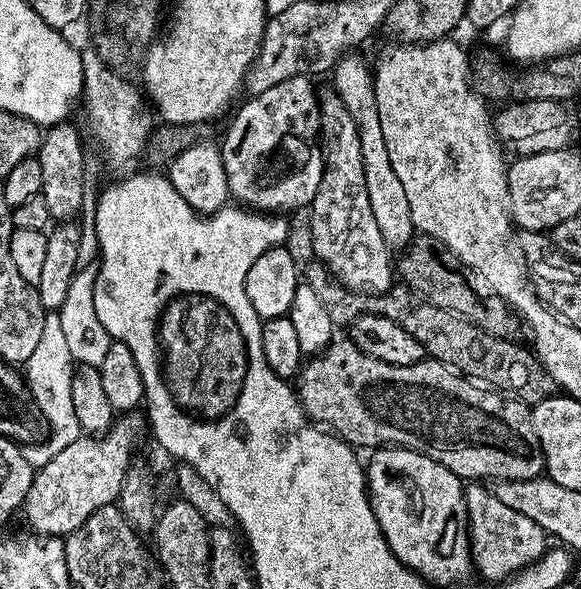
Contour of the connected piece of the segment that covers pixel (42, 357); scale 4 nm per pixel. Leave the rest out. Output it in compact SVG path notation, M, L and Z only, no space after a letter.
M57 311L47 312L44 328L40 333L40 340L32 355L24 363L24 379L30 390L35 406L39 407L45 419L50 423L50 440L44 443L29 444L23 453L35 469L42 468L56 452L74 443L83 436L79 419L76 417L75 404L72 403L72 379L76 362L68 348L68 339L65 338L64 327L61 326L60 315Z

